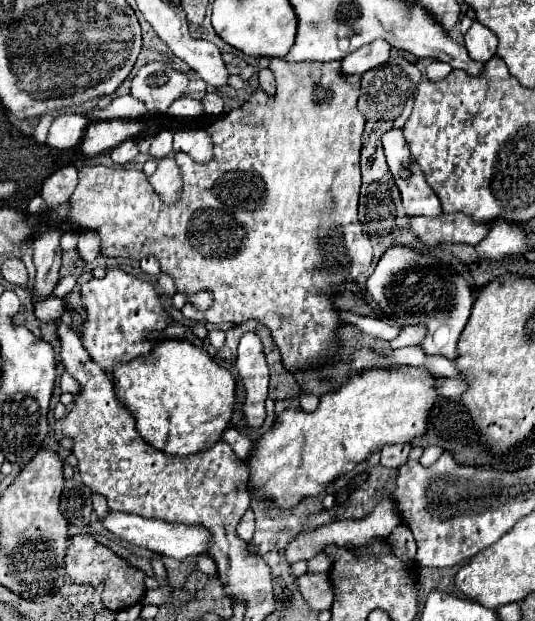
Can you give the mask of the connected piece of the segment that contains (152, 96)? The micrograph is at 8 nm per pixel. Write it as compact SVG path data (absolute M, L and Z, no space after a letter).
M152 61L133 78L130 92L136 99L144 101L152 113L166 113L168 107L184 95L188 85L190 79L186 73Z

